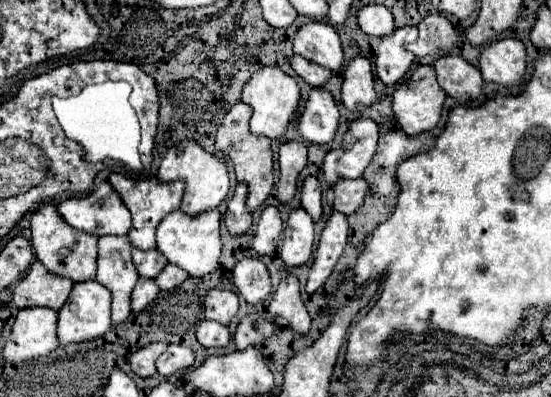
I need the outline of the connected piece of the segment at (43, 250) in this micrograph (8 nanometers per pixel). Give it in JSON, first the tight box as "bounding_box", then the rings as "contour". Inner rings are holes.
{"bounding_box":[30,206,98,282],"contour":[[[42,206],[32,214],[30,220],[30,230],[32,230],[32,248],[36,252],[38,262],[56,276],[62,278],[70,278],[72,282],[86,282],[86,280],[94,280],[96,276],[96,242],[98,238],[94,238],[92,234],[82,234],[78,230],[70,230],[70,226],[66,226],[56,210],[56,206]]]}

